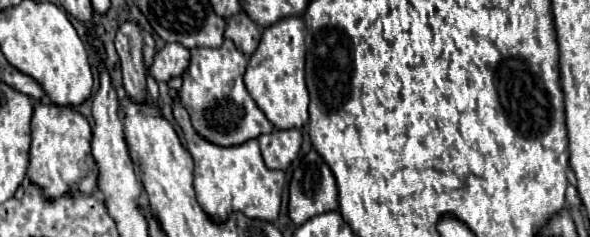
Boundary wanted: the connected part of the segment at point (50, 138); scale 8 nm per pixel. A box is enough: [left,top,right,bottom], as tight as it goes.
[27,103,97,197]

